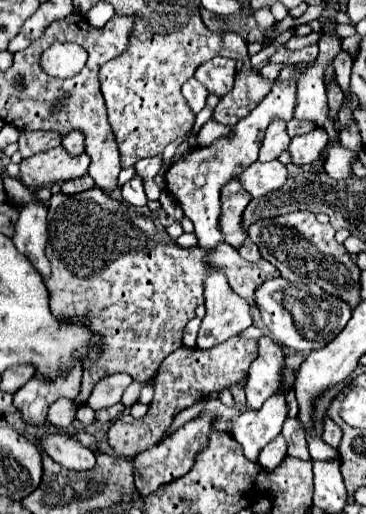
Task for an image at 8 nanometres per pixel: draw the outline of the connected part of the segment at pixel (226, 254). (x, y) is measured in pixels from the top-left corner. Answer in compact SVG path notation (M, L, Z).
M222 243L208 259L212 263L220 263L220 269L226 273L232 289L248 303L252 301L254 289L262 281L266 281L268 277L280 277L276 267L272 267L272 263L268 263L266 259L260 259L258 263L248 263L240 257L236 249L228 247L228 243Z

